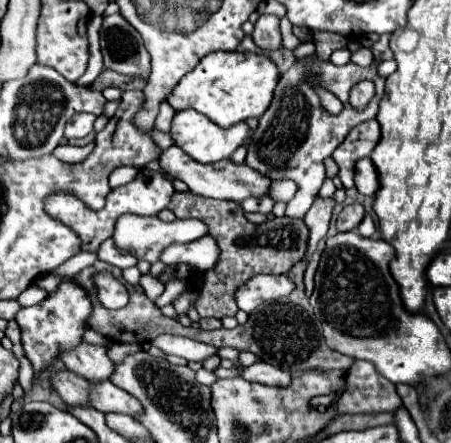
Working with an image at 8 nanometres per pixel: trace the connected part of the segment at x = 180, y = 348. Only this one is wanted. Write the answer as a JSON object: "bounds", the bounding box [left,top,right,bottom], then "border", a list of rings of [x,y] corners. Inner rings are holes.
{"bounds":[149,335,217,361],"border":[[[159,335],[149,341],[151,345],[159,347],[167,355],[179,355],[187,361],[205,361],[211,355],[217,355],[217,349],[213,345],[205,345],[199,341],[191,341],[185,337],[173,337],[173,335]]]}

